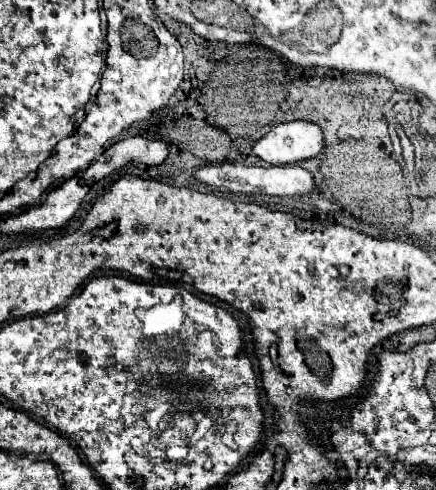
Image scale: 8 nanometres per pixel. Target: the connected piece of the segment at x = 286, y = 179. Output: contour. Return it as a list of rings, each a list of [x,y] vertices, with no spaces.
[[[207,164],[195,170],[195,178],[203,184],[227,188],[231,192],[243,192],[243,194],[267,194],[267,196],[309,196],[317,194],[319,186],[315,182],[315,176],[301,168],[301,166],[241,166],[241,164]]]

